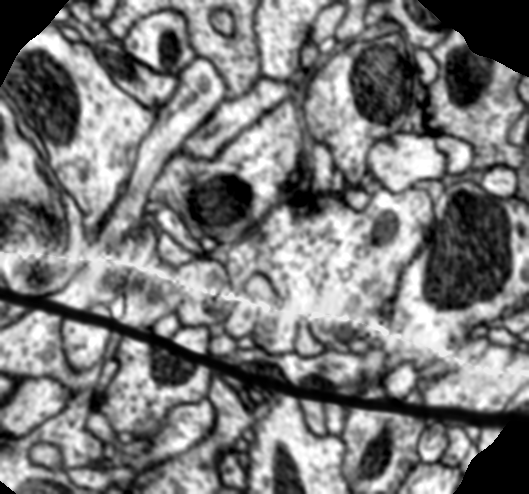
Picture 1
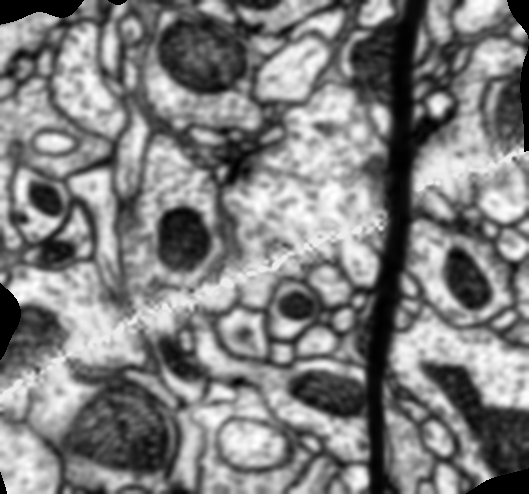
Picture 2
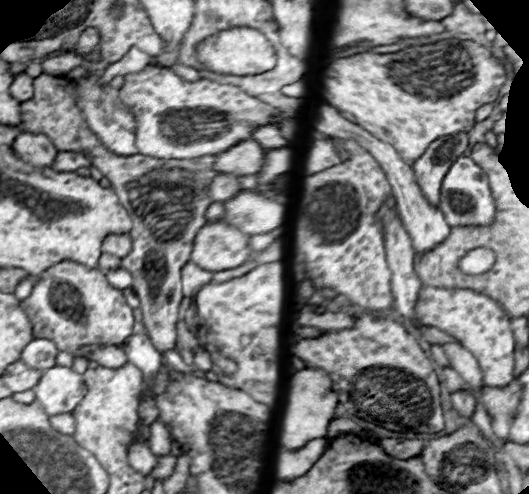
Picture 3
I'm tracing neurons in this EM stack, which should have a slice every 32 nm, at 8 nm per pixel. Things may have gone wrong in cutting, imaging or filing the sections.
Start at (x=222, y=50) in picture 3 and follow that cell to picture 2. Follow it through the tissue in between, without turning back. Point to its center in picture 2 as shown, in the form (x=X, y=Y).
(x=249, y=444)

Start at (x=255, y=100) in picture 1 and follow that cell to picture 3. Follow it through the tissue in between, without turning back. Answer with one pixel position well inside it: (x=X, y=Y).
(x=400, y=257)

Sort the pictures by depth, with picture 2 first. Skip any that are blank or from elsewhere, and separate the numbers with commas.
2, 3, 1

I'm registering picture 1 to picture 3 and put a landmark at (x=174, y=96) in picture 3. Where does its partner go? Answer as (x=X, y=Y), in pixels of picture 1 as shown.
(x=137, y=375)

